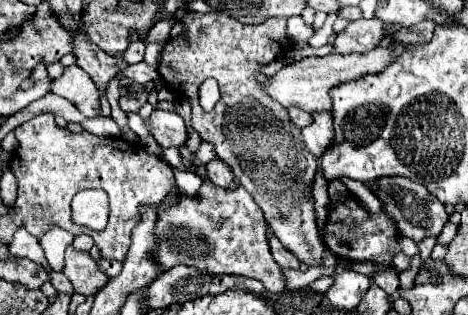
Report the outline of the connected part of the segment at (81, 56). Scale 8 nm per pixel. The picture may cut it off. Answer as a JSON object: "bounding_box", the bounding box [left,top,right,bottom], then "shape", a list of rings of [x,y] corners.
{"bounding_box":[73,34,129,94],"shape":[[[85,34],[75,36],[75,44],[77,48],[73,54],[77,56],[77,66],[91,76],[99,94],[105,94],[109,80],[115,78],[119,72],[123,72],[129,64],[123,58],[115,58],[99,50]]]}

